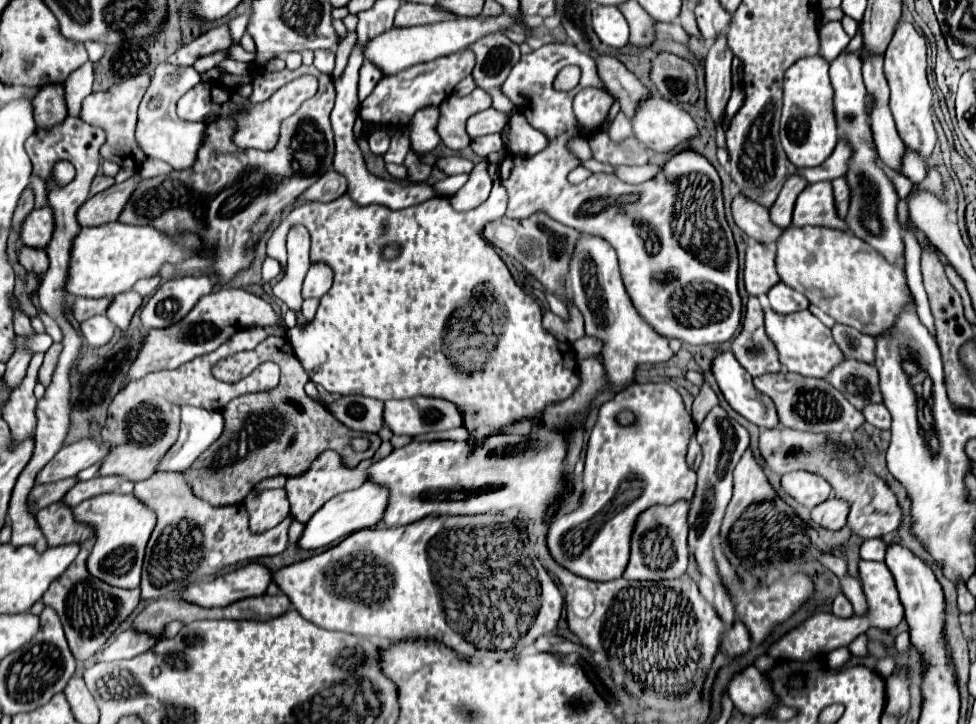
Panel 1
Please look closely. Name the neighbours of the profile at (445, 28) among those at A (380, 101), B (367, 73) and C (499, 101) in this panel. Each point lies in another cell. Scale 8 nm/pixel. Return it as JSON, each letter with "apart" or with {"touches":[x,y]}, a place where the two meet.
{"A":{"touches":[424,62]},"B":{"touches":[375,64]},"C":{"touches":[482,37]}}

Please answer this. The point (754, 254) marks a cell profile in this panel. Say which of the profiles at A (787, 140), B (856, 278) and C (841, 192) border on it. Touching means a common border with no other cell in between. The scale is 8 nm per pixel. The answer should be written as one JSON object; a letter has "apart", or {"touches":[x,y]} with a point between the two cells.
{"A":"apart","B":{"touches":[774,263]},"C":"apart"}

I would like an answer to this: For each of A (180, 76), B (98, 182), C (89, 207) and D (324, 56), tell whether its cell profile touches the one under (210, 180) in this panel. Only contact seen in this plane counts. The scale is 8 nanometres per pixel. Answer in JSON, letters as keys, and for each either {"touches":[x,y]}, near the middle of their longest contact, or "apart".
{"A":{"touches":[197,153]},"B":"apart","C":{"touches":[129,199]},"D":{"touches":[321,71]}}

